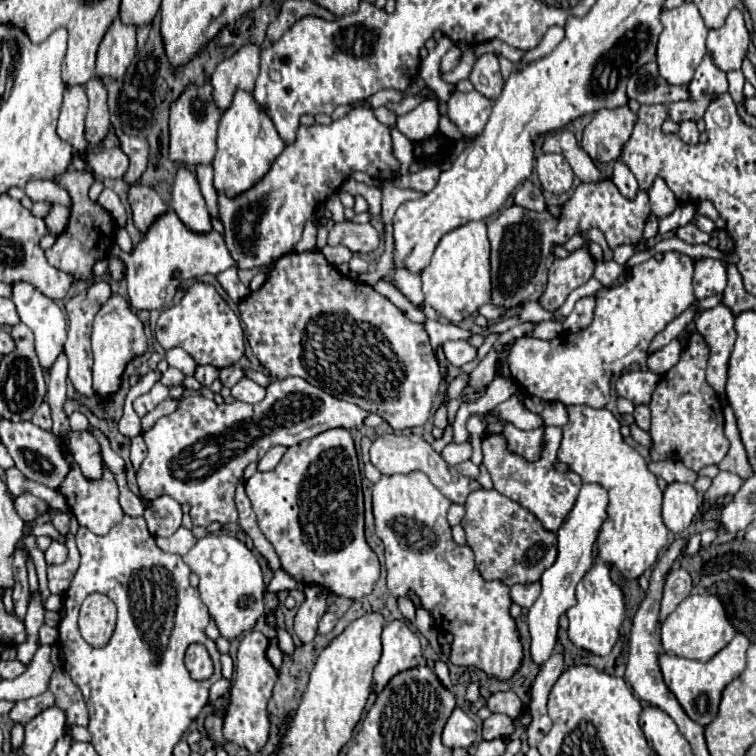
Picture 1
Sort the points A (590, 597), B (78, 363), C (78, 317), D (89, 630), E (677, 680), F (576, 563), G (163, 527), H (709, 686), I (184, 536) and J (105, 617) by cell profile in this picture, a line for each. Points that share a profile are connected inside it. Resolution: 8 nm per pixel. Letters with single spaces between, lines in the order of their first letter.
A
B C
D J
E H
F
G
I

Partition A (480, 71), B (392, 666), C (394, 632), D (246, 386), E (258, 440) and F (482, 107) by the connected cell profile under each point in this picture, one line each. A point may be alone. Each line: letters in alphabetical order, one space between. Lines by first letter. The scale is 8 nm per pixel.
A
B C
D
E
F

